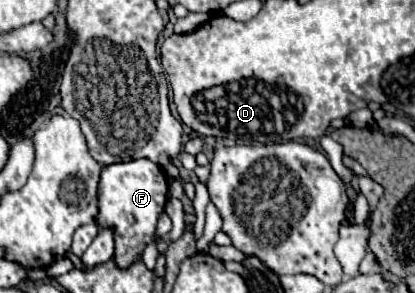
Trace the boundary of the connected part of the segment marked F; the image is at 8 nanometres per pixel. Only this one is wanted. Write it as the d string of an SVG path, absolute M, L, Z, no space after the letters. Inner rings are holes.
M146 158L112 164L102 170L96 226L114 228L116 262L120 268L126 268L134 260L138 260L146 244L152 240L158 216L162 214L164 204L166 204L166 194L168 194L168 182L166 182L164 170ZM126 236L140 236L138 244L126 246Z

